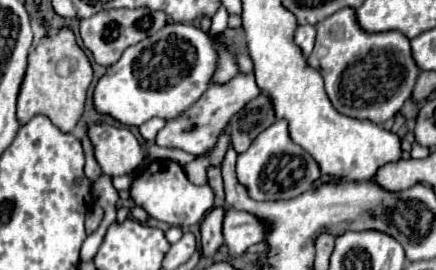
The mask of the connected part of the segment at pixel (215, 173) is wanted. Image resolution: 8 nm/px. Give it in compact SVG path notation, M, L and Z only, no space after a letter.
M210 167L208 170L208 183L214 194L223 200L225 199L221 169L219 167Z

